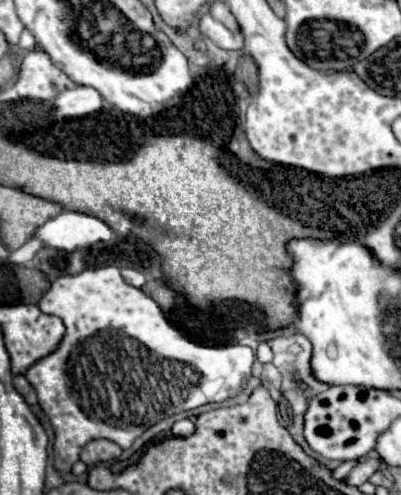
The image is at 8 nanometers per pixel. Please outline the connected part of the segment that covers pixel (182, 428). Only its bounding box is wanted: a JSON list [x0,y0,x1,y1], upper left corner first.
[172,419,196,437]

